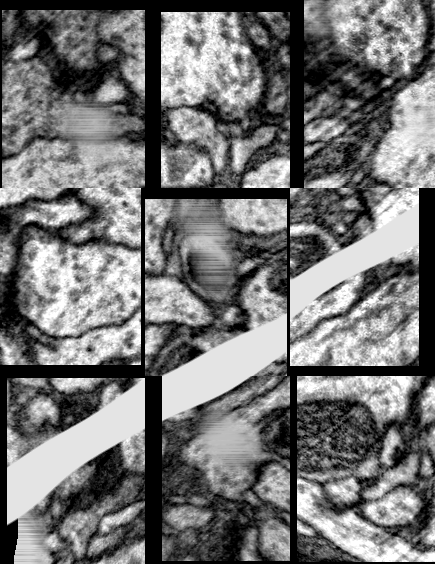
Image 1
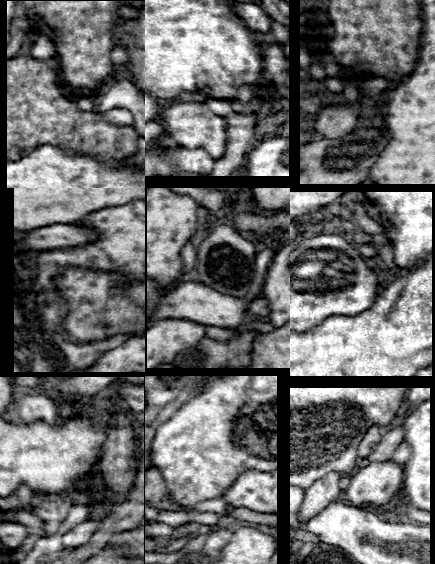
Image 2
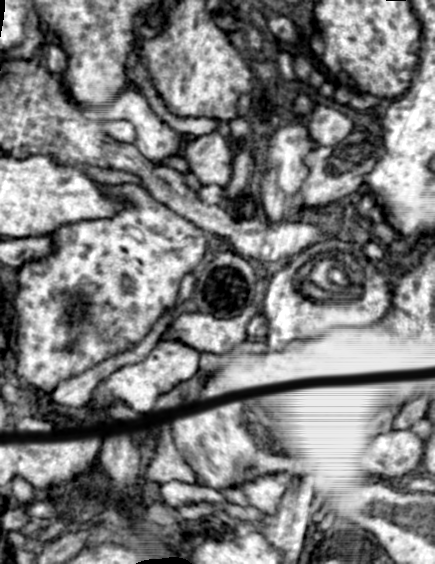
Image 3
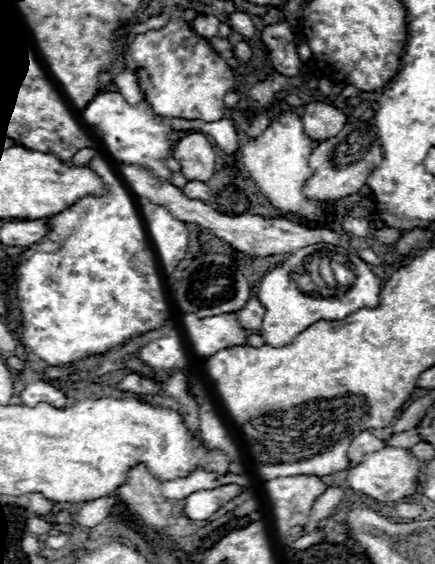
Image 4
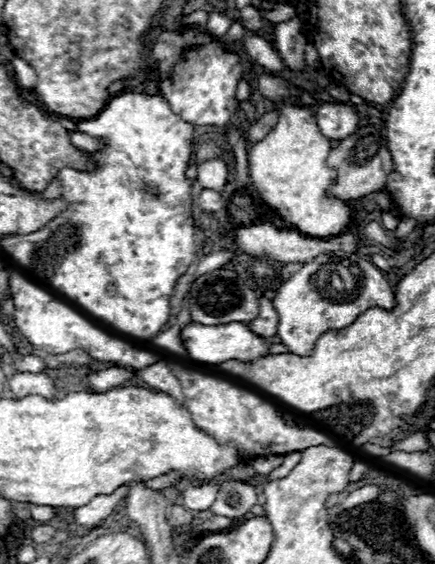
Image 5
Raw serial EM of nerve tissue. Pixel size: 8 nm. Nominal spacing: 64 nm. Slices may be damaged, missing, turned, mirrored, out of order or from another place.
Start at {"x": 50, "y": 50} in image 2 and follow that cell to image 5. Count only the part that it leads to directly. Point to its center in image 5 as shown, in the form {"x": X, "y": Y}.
{"x": 27, "y": 77}

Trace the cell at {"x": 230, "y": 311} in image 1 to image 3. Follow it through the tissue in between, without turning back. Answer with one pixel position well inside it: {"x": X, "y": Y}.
{"x": 257, "y": 327}

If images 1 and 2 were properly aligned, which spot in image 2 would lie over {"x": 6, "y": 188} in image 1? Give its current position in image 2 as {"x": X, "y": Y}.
{"x": 31, "y": 209}

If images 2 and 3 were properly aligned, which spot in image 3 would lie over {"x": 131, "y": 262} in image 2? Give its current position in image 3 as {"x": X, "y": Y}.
{"x": 120, "y": 280}

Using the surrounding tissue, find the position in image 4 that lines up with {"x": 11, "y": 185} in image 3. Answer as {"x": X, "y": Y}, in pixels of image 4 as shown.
{"x": 22, "y": 175}

